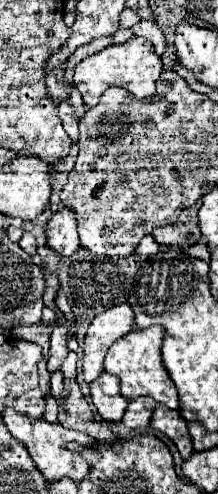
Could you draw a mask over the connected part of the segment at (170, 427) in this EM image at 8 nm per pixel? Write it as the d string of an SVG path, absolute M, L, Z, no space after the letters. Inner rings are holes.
M162 404L156 406L150 426L154 430L160 430L162 434L166 434L176 444L176 448L180 450L184 460L192 456L194 448L192 448L192 438L188 434L188 422L180 416L178 410L168 410Z

